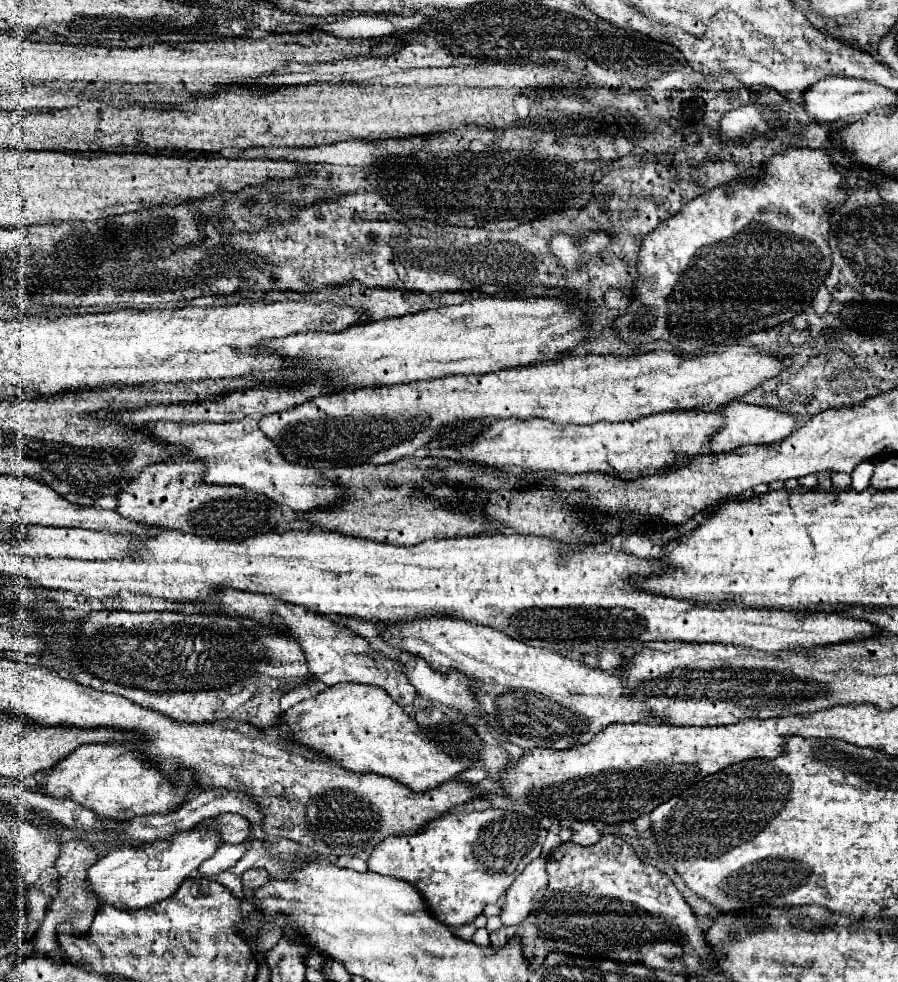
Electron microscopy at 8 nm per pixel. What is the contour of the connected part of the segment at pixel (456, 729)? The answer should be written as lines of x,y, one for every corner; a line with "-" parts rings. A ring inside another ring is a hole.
340,683
324,689
312,699
300,701
282,715
294,735
294,743
332,755
340,765
354,773
378,773
400,781
414,791
430,791
474,767
482,741
472,725
462,717
448,717
430,729
420,727
380,687
362,683

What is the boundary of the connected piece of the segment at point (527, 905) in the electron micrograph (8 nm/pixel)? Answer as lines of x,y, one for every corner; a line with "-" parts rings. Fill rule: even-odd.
544,857
532,861
532,865
528,865
520,877
516,877
512,887
508,887
508,895
500,911
504,925
518,925
532,913
536,899
542,897
548,885
548,873
544,865

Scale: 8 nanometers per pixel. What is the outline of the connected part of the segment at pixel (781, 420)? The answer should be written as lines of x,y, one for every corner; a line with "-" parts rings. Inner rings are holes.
732,401
724,409
726,425
712,437
710,447
714,453
726,453
742,445
766,445
766,443
776,443
786,439
794,429
796,429
796,417
790,413
782,413
772,407
760,407
760,405
748,405
748,403
738,403

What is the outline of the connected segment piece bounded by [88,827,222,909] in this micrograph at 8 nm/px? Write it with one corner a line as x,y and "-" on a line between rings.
194,827
166,839
144,843
142,847
116,847
88,869
90,889
100,897
100,901
124,909
142,909
156,901
164,901
176,893
180,883
190,877
190,873
198,869
202,861
216,853
216,849
222,845
220,839
222,837
216,831

